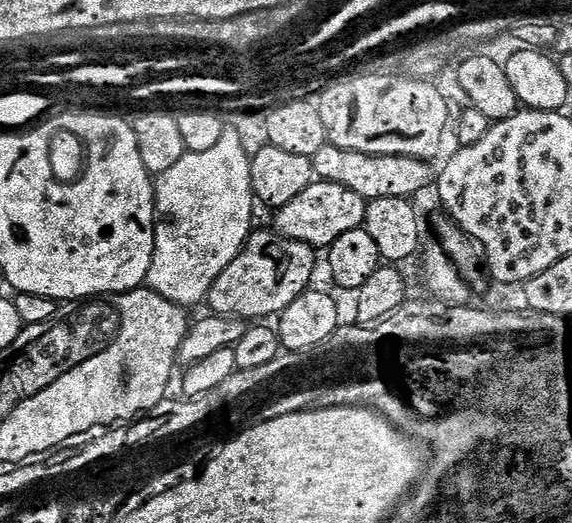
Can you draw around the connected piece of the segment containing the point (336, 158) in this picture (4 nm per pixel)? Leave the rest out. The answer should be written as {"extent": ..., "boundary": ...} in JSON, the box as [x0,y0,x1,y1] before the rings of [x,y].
{"extent":[311,144,433,202],"boundary":[[[326,144],[319,152],[311,156],[311,163],[318,181],[341,184],[345,188],[357,192],[368,202],[385,200],[386,198],[411,200],[416,197],[414,194],[421,193],[430,182],[431,185],[433,182],[432,163],[422,158],[366,154]]]}

